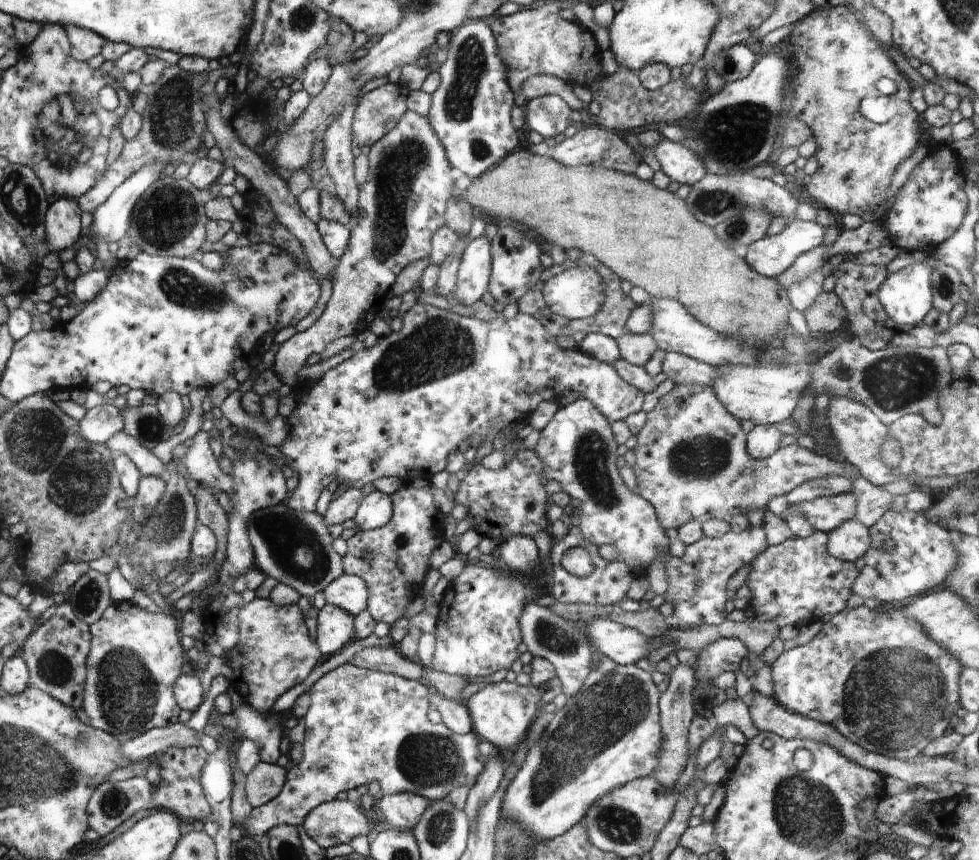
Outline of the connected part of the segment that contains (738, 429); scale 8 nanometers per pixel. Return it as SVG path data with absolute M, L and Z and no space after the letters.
M674 385L671 391L659 399L656 407L647 412L642 430L637 434L638 442L633 448L636 465L633 469L637 478L639 494L654 509L660 526L679 529L688 521L699 523L710 519L730 523L735 515L754 510L766 510L773 496L788 494L797 486L827 476L846 477L850 480L861 474L856 466L844 459L834 459L800 447L797 443L780 447L765 459L755 459L747 451L747 434L741 422L724 406L712 387L702 385Z

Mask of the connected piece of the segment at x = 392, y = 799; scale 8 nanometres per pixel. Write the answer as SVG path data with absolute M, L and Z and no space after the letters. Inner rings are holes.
M396 793L378 797L377 806L384 818L396 830L412 831L430 804L423 796L414 793Z

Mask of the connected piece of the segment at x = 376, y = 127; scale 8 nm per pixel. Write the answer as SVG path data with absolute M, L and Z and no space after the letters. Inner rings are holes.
M387 83L375 88L361 96L360 104L354 111L352 121L353 144L360 148L362 145L372 146L379 141L387 132L390 132L408 110L406 98L409 90L403 88L400 83Z

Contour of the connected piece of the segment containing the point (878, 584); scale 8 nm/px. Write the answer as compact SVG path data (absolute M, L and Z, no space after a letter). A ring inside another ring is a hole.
M888 509L870 528L871 538L870 548L863 554L866 561L865 566L859 572L854 584L852 594L860 595L862 598L876 598L880 601L880 606L891 606L892 602L900 602L910 596L924 595L936 586L940 586L947 580L955 568L959 565L959 552L955 549L951 541L951 533L940 525L929 521L922 512L916 511L895 511ZM893 540L893 552L885 551L885 542Z

